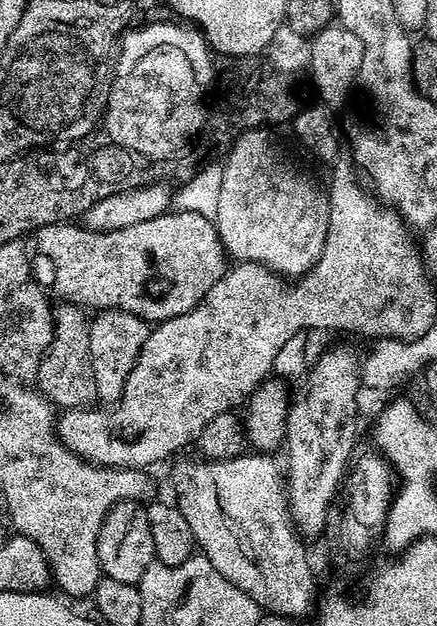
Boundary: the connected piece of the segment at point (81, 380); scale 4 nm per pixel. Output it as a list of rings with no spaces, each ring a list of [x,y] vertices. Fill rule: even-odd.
[[[73,304],[58,305],[62,306],[55,305],[52,310],[54,335],[42,357],[36,386],[47,402],[63,411],[90,408],[99,401],[90,354],[90,322],[87,316],[85,318],[82,315],[85,314],[83,307]]]

